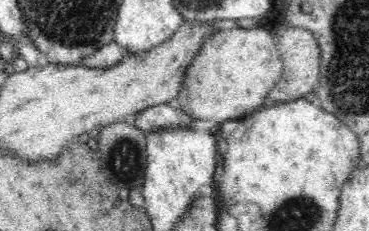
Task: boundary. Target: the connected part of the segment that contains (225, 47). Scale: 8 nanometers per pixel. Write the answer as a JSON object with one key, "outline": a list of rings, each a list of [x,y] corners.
{"outline":[[[233,28],[232,30],[219,30],[205,39],[200,53],[187,67],[184,84],[178,94],[180,108],[194,120],[213,120],[223,123],[227,120],[237,120],[245,114],[251,114],[259,108],[271,88],[277,84],[284,71],[281,53],[277,50],[275,38],[263,28]]]}

